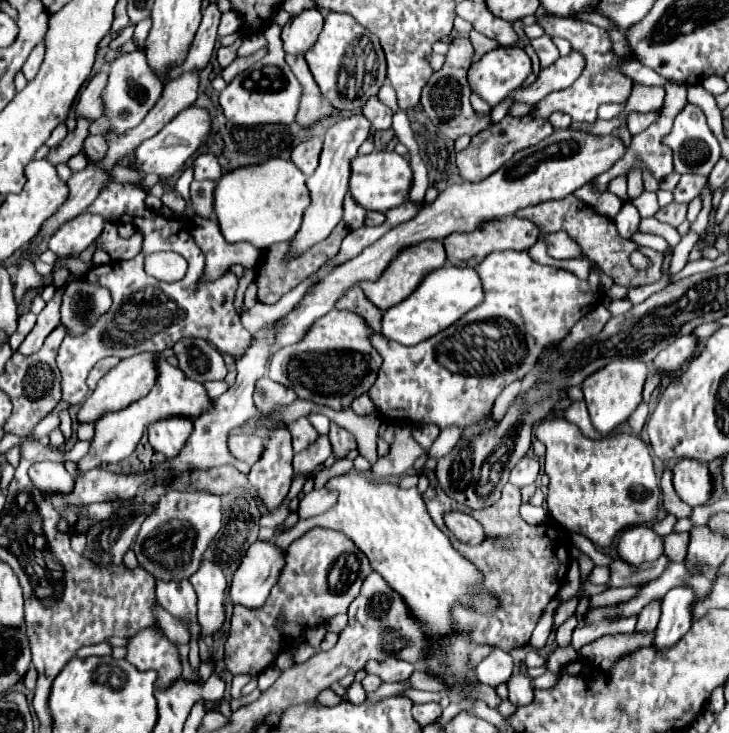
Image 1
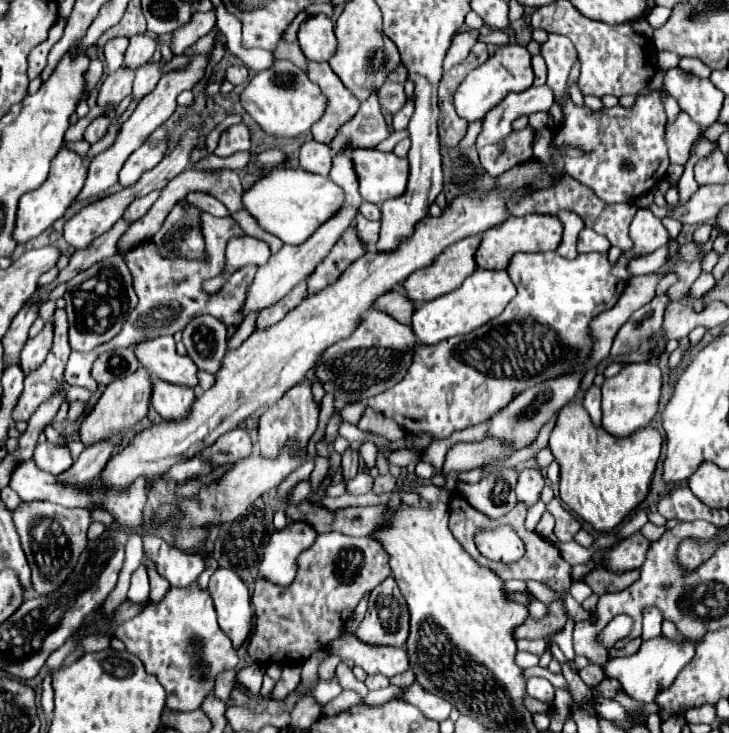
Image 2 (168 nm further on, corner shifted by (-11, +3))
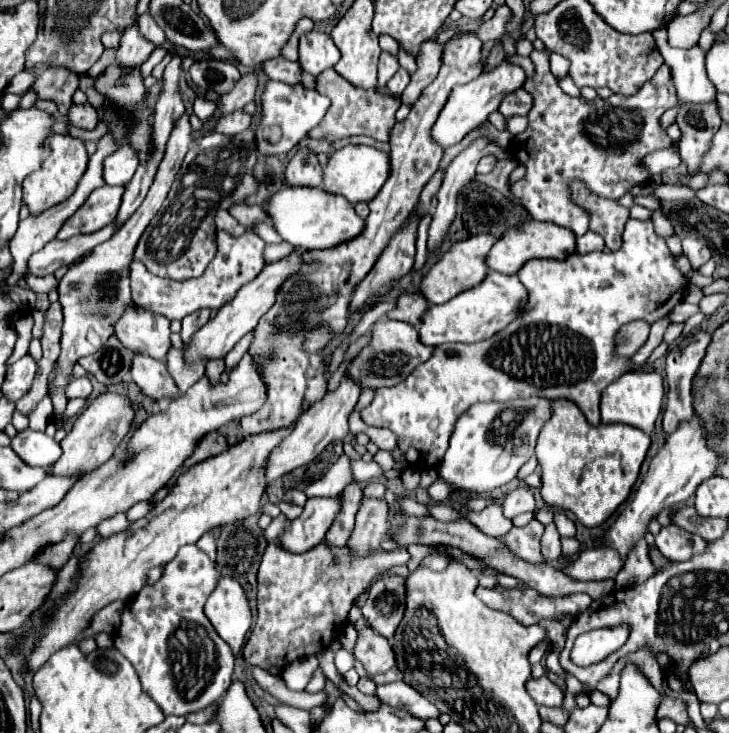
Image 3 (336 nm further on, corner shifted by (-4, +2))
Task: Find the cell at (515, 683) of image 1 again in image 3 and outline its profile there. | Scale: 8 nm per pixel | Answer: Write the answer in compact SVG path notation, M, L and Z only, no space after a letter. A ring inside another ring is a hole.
M542 675L540 679L528 679L526 691L528 691L528 695L530 695L538 705L562 707L564 693L562 693L546 675Z

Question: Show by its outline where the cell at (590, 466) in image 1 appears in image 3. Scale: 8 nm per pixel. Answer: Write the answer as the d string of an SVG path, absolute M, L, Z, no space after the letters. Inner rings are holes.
M556 399L552 401L552 417L540 431L538 443L536 443L536 457L542 467L542 499L550 507L558 507L564 511L572 511L574 517L584 525L584 527L598 527L602 525L630 495L632 485L638 479L640 465L646 457L646 451L650 447L650 435L644 431L630 427L630 425L598 425L592 427L588 425L586 417L572 405L572 401Z

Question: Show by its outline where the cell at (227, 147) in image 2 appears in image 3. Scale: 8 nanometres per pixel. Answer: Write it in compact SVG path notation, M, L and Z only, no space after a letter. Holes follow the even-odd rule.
M238 109L238 113L232 113L232 115L226 115L218 121L216 125L216 133L224 133L228 137L234 137L236 133L242 133L246 131L250 125L250 115L246 115L242 109Z

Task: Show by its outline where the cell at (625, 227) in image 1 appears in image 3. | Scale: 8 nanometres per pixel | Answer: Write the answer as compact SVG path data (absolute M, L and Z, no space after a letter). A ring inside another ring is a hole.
M630 219L625 225L622 240L622 249L614 253L570 253L564 259L536 259L524 263L524 267L518 271L518 279L528 291L526 309L514 321L510 321L504 331L498 331L486 341L436 345L432 357L416 367L404 383L384 387L374 393L372 403L362 409L364 423L394 431L400 437L398 447L406 453L408 463L416 469L436 467L442 461L458 417L478 401L502 403L532 395L570 399L580 407L590 425L598 425L602 389L632 367L630 359L614 355L614 335L618 327L634 319L654 323L656 319L668 315L668 311L672 311L672 307L684 299L686 291L686 277L674 267L674 257L666 247L666 241L656 235L652 221ZM492 363L512 363L512 377L504 369L492 369Z

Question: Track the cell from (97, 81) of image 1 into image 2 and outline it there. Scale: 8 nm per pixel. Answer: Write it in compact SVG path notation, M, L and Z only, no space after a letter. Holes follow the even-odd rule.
M139 34L131 38L131 44L127 48L125 54L125 66L143 66L145 62L149 62L153 58L153 52L157 50L157 40L147 36L147 34Z

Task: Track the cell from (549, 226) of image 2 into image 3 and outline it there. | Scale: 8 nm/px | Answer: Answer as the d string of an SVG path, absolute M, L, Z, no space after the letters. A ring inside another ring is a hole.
M528 219L524 223L520 223L514 229L508 229L496 243L494 247L488 251L486 255L486 265L498 273L504 275L516 275L516 271L530 259L538 259L538 257L552 257L552 259L562 259L568 253L576 251L576 237L572 231L552 223L552 221L536 221L536 219Z

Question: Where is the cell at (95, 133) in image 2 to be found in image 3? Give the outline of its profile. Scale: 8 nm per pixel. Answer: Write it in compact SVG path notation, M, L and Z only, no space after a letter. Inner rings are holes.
M72 105L68 121L80 129L94 129L98 123L98 113L92 105Z

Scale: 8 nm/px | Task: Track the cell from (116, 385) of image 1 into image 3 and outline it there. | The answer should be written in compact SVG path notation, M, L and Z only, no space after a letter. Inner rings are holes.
M110 391L100 393L90 403L90 407L78 415L72 431L60 441L60 447L64 453L56 461L56 465L52 465L50 473L72 477L76 473L88 473L96 469L98 465L102 465L104 461L108 461L114 455L116 447L122 443L124 435L130 431L132 421L134 421L134 407L128 395L110 393Z

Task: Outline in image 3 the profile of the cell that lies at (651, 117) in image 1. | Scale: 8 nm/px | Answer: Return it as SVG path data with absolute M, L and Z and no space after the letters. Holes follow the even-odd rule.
M534 49L530 53L530 59L536 67L536 75L524 83L524 89L528 89L528 93L534 95L534 107L528 113L530 119L528 129L516 135L510 145L510 153L522 165L526 165L526 177L512 185L512 193L522 201L522 205L530 211L532 217L554 221L556 225L570 229L576 237L582 237L588 231L588 215L570 201L568 193L570 181L580 179L590 189L594 189L596 195L612 200L620 199L636 185L648 185L652 175L644 167L644 157L652 151L668 149L672 145L672 139L660 127L660 117L666 109L670 109L676 103L676 91L672 89L668 65L662 65L656 71L656 75L650 81L646 81L644 87L632 97L612 95L610 99L596 99L596 101L586 101L584 97L570 97L560 89L558 81L550 73L550 55L552 55L550 49L542 51Z

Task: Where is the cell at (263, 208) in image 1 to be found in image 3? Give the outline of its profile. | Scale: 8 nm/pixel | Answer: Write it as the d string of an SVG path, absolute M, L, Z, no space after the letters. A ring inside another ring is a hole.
M320 187L278 189L266 201L266 215L284 241L306 251L334 247L342 241L356 237L364 227L364 219L354 213L354 207L342 195L328 193Z

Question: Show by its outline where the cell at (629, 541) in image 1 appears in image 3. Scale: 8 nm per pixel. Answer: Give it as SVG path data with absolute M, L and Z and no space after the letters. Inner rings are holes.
M592 547L572 559L564 567L564 573L574 577L576 581L602 581L614 579L622 567L624 561L620 559L620 553L616 553L616 549Z

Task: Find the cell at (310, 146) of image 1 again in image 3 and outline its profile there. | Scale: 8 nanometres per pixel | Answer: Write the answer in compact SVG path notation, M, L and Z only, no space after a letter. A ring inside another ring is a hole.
M298 147L286 167L286 185L322 187L324 171L318 163L318 155L310 147Z

